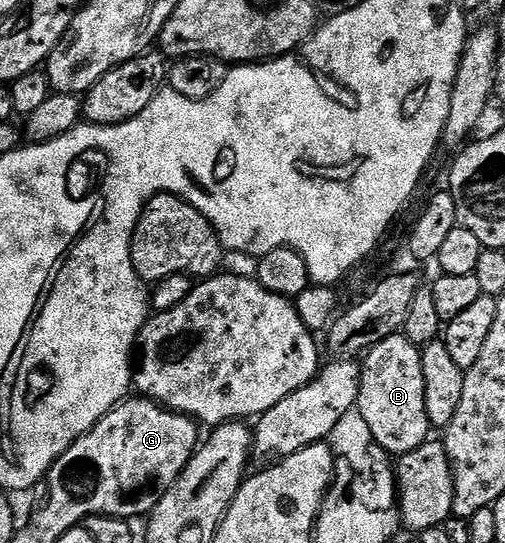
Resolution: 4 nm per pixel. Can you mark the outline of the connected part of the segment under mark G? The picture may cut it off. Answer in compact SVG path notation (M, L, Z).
M128 398L56 461L49 475L49 487L55 490L55 495L71 499L71 507L67 507L67 511L71 511L71 519L77 519L81 524L90 515L109 515L126 520L130 520L131 515L146 516L158 504L160 496L178 481L200 446L198 430L195 420L188 419L186 415L169 411L149 399Z

